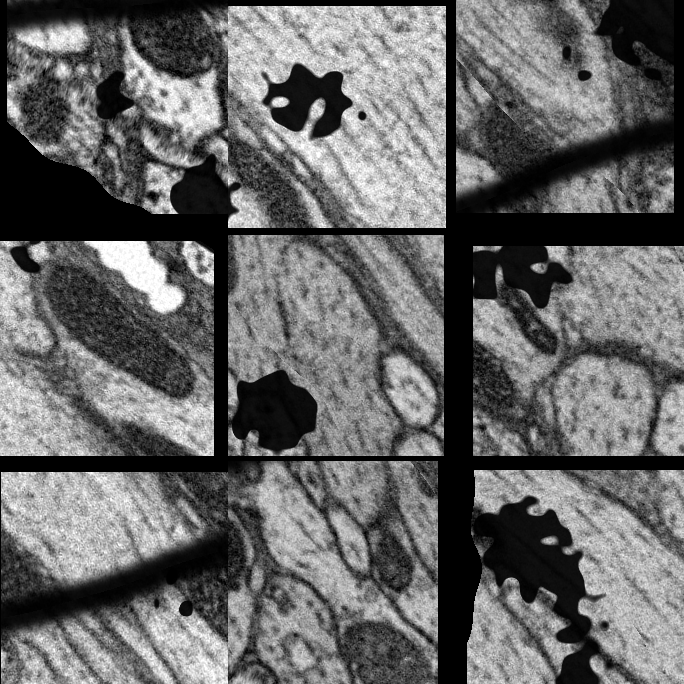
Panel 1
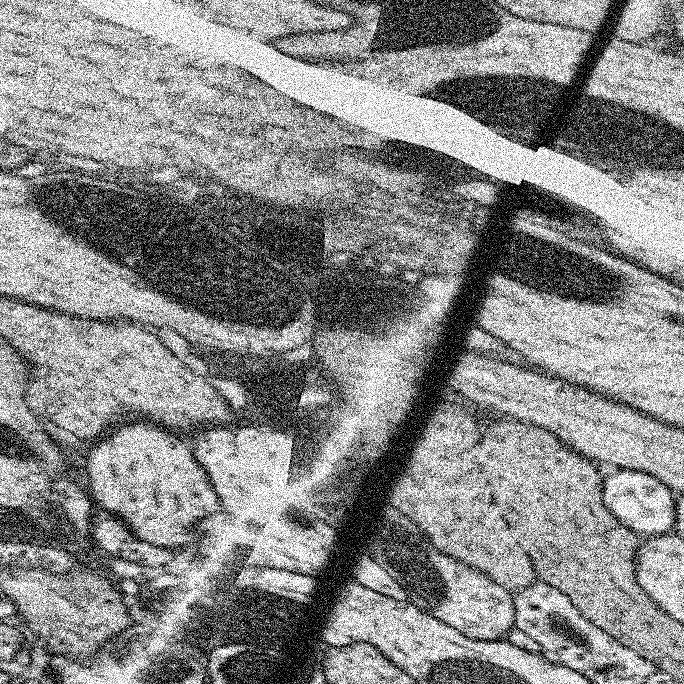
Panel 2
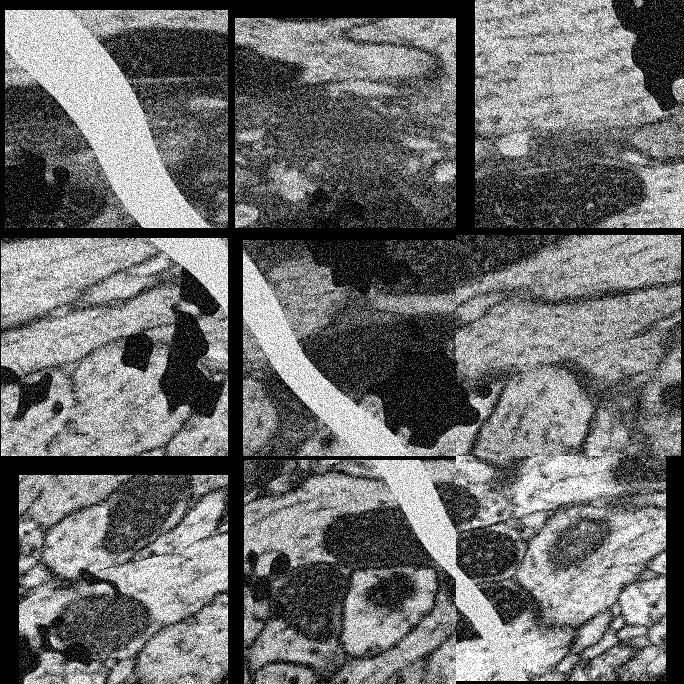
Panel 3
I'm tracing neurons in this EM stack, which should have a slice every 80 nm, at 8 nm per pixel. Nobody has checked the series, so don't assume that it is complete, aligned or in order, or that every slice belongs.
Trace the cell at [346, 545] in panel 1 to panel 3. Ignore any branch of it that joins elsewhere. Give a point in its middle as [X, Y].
[201, 522]

